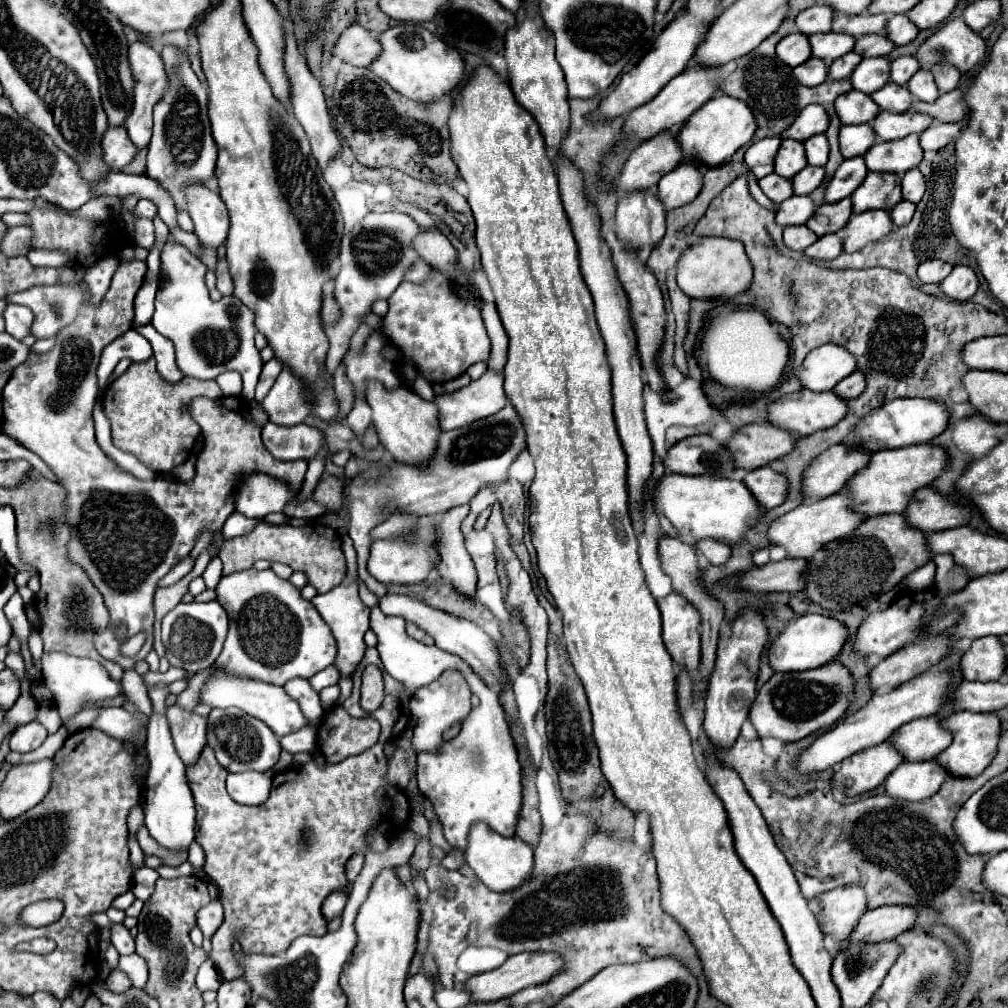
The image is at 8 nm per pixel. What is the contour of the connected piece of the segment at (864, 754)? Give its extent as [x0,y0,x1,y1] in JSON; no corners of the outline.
[833,742,901,796]

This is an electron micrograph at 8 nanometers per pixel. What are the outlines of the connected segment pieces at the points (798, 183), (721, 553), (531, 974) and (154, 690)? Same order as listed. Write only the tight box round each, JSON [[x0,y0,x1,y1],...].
[[793,166,825,196],[697,540,731,566],[467,952,563,1002],[143,684,195,852]]

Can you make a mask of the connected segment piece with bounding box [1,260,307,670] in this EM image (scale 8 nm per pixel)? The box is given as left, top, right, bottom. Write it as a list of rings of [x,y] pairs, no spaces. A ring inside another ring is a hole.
[[[137,260],[119,262],[119,266],[113,274],[113,280],[111,280],[111,288],[107,290],[99,308],[87,306],[87,286],[81,280],[81,288],[85,288],[85,302],[83,302],[83,308],[81,308],[77,320],[73,322],[73,326],[63,328],[59,332],[55,350],[51,350],[47,354],[33,354],[31,352],[27,356],[27,360],[13,370],[7,386],[3,390],[3,422],[1,422],[1,432],[7,434],[9,438],[17,440],[27,450],[35,452],[57,474],[59,482],[67,490],[65,504],[69,504],[69,524],[73,528],[73,536],[69,540],[69,558],[73,562],[81,564],[81,568],[85,568],[85,572],[89,574],[93,584],[103,594],[105,606],[111,614],[109,628],[95,636],[95,648],[103,658],[113,660],[123,670],[133,670],[135,662],[145,660],[145,656],[153,648],[153,592],[157,588],[157,582],[181,558],[189,556],[197,538],[203,532],[215,534],[221,530],[223,522],[235,512],[233,500],[235,500],[237,482],[241,482],[245,476],[249,476],[253,472],[263,472],[263,474],[269,474],[269,476],[285,482],[291,492],[299,492],[303,486],[305,472],[307,472],[307,460],[281,462],[281,460],[275,460],[263,448],[261,426],[255,422],[255,418],[251,414],[251,406],[241,396],[235,396],[235,398],[223,396],[217,400],[201,396],[201,398],[191,400],[189,414],[201,426],[203,450],[199,454],[197,474],[187,484],[181,484],[175,480],[159,480],[159,478],[149,480],[149,482],[137,480],[131,474],[119,470],[101,452],[101,448],[97,446],[95,436],[93,436],[93,416],[91,416],[91,410],[93,410],[93,404],[95,404],[97,392],[99,392],[95,370],[99,364],[101,350],[109,342],[113,342],[117,336],[121,336],[123,332],[127,332],[131,328],[133,298],[143,284],[145,270],[147,270],[145,262],[137,262]],[[121,624],[127,628],[125,638],[131,638],[139,632],[147,634],[147,642],[143,644],[143,648],[139,650],[139,654],[135,658],[121,658],[121,654],[119,654],[119,646],[125,638],[117,638],[115,628]]]

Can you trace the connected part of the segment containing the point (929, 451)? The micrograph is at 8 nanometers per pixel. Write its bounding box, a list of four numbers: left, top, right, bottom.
[847,442,949,516]

